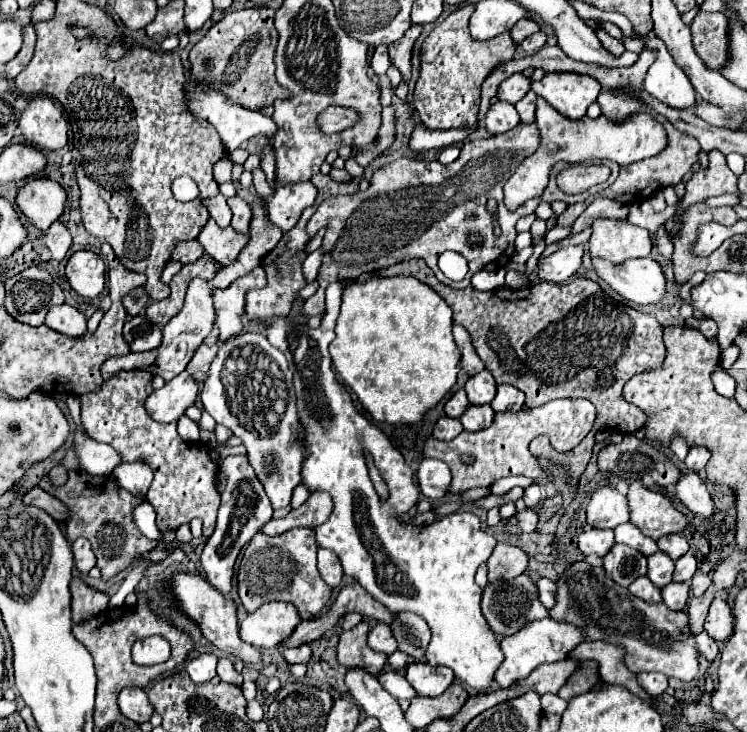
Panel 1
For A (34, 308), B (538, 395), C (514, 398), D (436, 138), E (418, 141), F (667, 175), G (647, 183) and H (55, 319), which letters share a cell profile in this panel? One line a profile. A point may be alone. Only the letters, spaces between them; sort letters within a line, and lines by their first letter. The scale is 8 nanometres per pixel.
A
B
C
D E
F G
H

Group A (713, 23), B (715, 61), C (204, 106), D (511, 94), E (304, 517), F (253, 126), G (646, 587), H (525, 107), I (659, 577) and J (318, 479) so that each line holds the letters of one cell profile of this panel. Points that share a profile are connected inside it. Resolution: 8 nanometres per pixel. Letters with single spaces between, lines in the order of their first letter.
A B
C F
D
E
G
H
I
J

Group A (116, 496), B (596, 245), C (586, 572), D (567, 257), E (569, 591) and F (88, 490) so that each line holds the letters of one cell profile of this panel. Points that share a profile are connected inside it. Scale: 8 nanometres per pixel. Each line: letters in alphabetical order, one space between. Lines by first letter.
A F
B
C E
D

